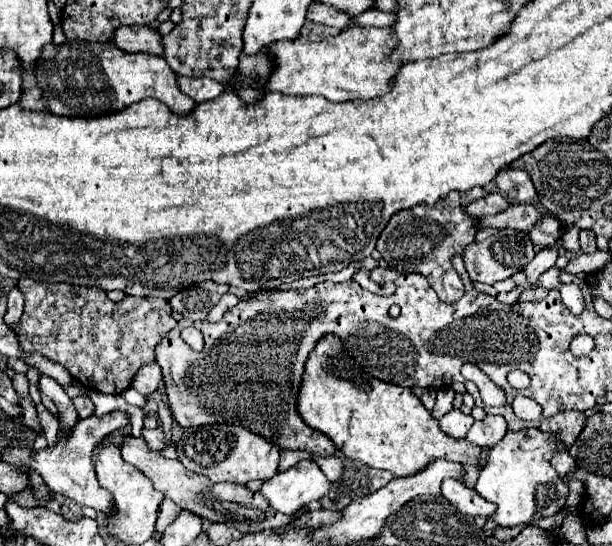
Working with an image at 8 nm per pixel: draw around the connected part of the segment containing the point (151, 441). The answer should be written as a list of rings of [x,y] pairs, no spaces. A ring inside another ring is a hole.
[[[143,428],[143,438],[145,438],[145,442],[147,442],[153,450],[163,450],[163,448],[167,446],[167,436],[165,436],[163,428],[155,428],[155,430]]]

